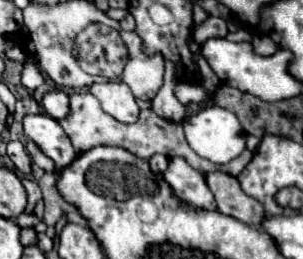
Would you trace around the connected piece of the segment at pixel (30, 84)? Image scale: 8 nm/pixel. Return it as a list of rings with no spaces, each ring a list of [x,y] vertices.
[[[27,63],[25,65],[25,69],[23,69],[23,85],[27,87],[27,89],[37,89],[41,83],[43,83],[43,75],[41,75],[41,71],[39,71],[39,67],[37,65],[33,65],[33,63]]]

